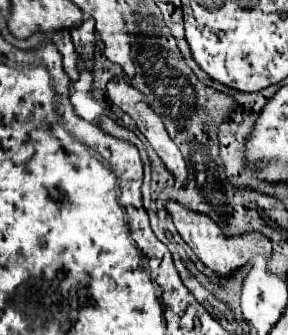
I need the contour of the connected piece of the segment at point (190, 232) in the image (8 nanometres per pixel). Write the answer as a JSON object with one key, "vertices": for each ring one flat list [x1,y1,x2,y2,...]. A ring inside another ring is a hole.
{"vertices":[[176,201,168,203,168,213,172,215,174,225,176,225,180,237,186,241,186,245,190,245,190,249,196,253,196,257,212,273,216,273,220,279,228,279,230,275,234,275,240,267,244,267,256,255,264,255,266,259,272,255,272,245,264,235,252,233,252,235,240,235,240,237,234,237,234,239,226,239,226,235,222,235,222,231,218,229,218,225,214,221,206,219,206,215,186,211,186,207,182,207]]}

